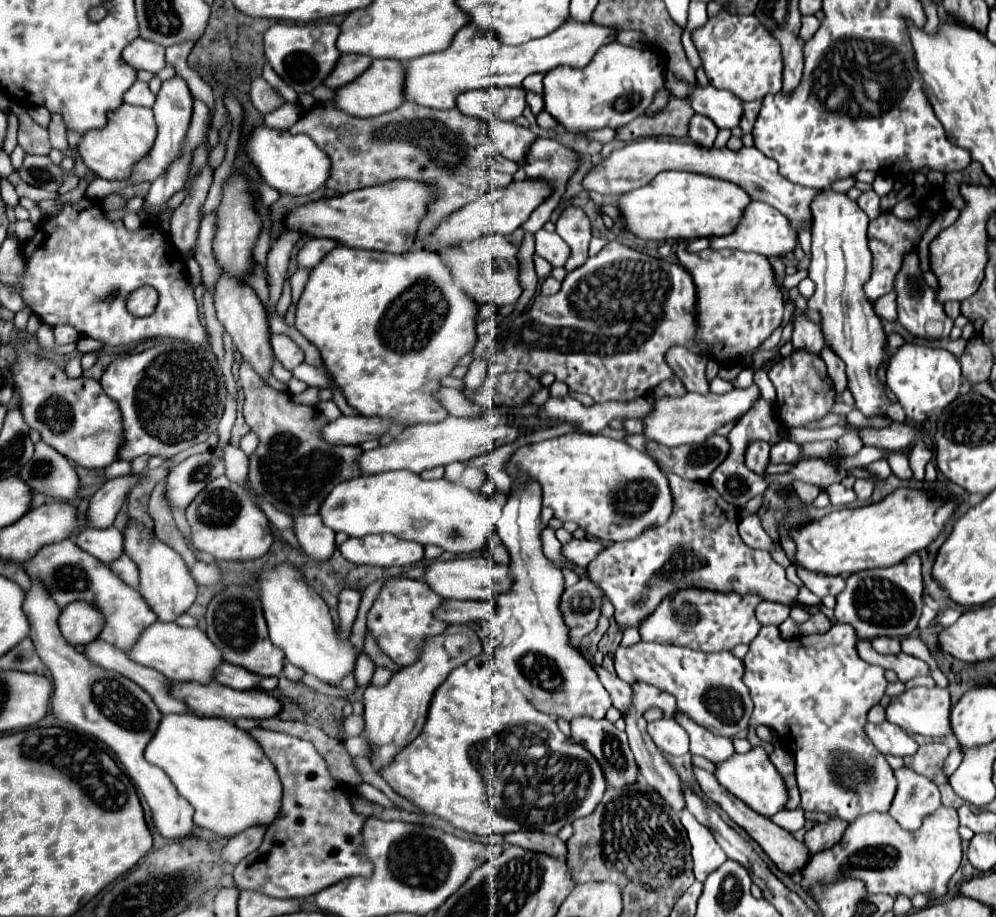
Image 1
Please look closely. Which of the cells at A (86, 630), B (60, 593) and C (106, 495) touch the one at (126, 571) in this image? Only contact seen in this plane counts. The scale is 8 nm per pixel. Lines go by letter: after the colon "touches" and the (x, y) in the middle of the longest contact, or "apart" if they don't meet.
A: apart
B: touches (121, 579)
C: apart

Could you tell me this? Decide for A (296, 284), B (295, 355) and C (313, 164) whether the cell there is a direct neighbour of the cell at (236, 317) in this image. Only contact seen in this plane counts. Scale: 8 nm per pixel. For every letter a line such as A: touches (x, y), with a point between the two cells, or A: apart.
A: apart
B: touches (271, 345)
C: apart

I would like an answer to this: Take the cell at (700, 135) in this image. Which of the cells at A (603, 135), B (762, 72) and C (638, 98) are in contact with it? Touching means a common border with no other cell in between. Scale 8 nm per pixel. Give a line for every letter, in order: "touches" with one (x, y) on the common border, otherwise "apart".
A: apart
B: apart
C: apart

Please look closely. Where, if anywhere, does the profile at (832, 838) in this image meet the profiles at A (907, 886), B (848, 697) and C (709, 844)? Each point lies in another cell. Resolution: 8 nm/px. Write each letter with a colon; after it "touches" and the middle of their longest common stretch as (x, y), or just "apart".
A: touches (835, 843)
B: touches (841, 817)
C: apart

